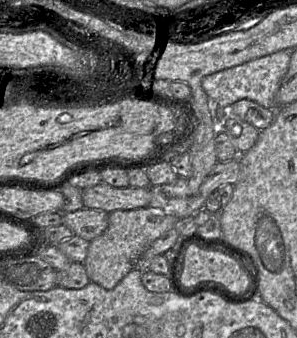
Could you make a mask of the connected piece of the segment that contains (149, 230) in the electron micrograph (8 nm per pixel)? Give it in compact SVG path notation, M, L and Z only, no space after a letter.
M149 207L110 212L107 229L90 241L83 262L89 280L107 290L113 289L131 270L137 268L153 242L174 228L178 220L176 216Z

